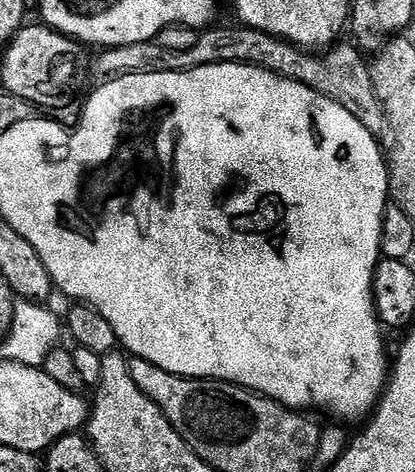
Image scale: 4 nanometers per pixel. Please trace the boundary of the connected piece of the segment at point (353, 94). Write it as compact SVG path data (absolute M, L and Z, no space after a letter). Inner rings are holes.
M209 26L200 32L198 42L190 46L190 50L166 50L153 41L138 42L130 46L105 48L97 51L88 72L92 75L93 85L107 84L130 74L150 74L151 72L185 72L191 68L201 68L211 64L254 64L265 68L279 76L290 78L294 82L302 82L334 102L346 106L366 130L374 134L385 131L386 117L375 86L372 82L372 70L365 53L355 43L337 42L327 50L317 54L315 51L299 48L288 40L279 40L276 36L266 34L262 30L254 30L243 26L236 28L216 28Z

